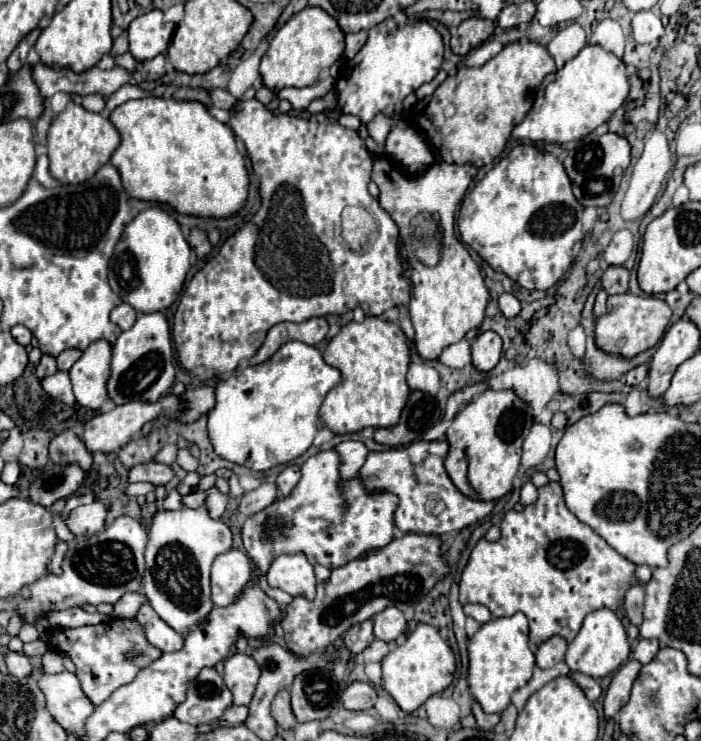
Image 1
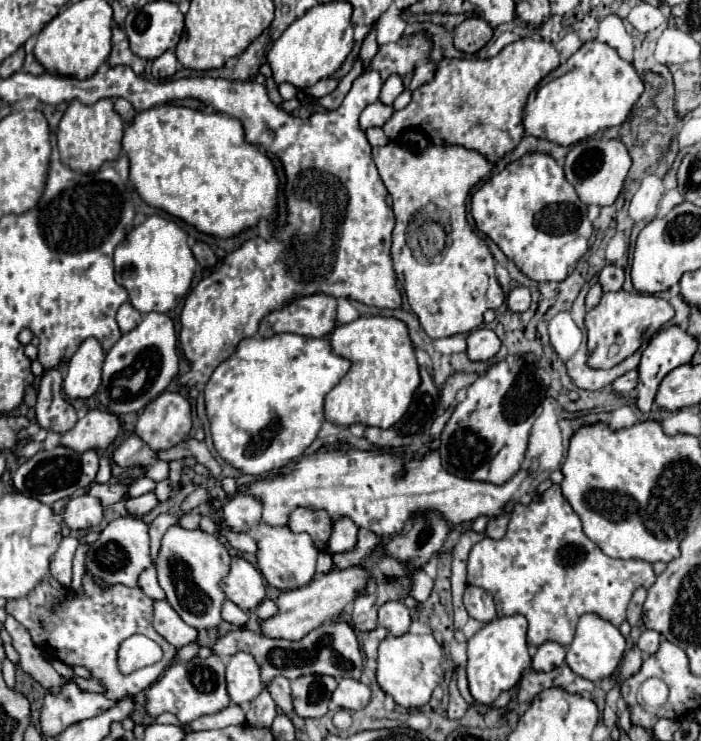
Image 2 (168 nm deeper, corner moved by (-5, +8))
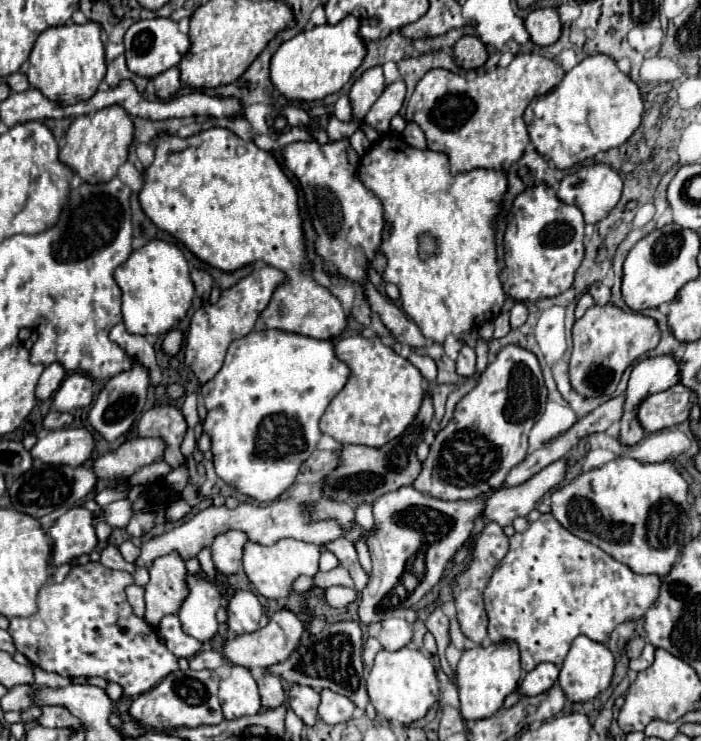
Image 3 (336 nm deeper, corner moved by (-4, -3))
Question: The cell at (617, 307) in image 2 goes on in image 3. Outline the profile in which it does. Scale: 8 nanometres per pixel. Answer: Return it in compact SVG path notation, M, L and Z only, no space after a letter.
M615 304L593 306L573 326L573 356L569 362L571 386L585 396L611 396L621 380L621 374L639 356L653 350L661 340L657 320L639 312L625 312Z

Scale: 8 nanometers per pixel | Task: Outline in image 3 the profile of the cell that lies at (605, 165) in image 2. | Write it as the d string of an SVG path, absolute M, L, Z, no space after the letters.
M581 164L579 168L571 170L559 184L559 200L565 202L565 204L573 204L577 206L583 216L585 216L585 222L593 222L597 224L599 220L603 220L613 208L615 204L619 202L621 198L621 190L623 190L623 180L619 176L617 170L613 170L609 164Z

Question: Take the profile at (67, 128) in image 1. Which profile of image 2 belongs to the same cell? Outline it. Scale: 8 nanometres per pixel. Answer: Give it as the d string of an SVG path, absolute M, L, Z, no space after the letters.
M102 99L94 105L82 105L80 101L72 101L58 125L58 151L64 165L74 169L76 173L92 173L102 167L104 161L118 159L122 151L122 135L124 121L114 111L112 99Z

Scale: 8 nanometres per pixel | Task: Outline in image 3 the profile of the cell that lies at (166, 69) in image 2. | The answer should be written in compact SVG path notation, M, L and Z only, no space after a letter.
M169 68L165 72L161 72L159 76L153 78L153 84L155 84L155 92L161 100L167 100L171 98L177 90L179 90L179 68Z

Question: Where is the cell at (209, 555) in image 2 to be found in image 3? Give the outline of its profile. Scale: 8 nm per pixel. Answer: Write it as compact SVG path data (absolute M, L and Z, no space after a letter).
M187 574L187 598L179 608L179 620L183 632L207 642L217 634L217 610L221 606L221 592L203 574Z

